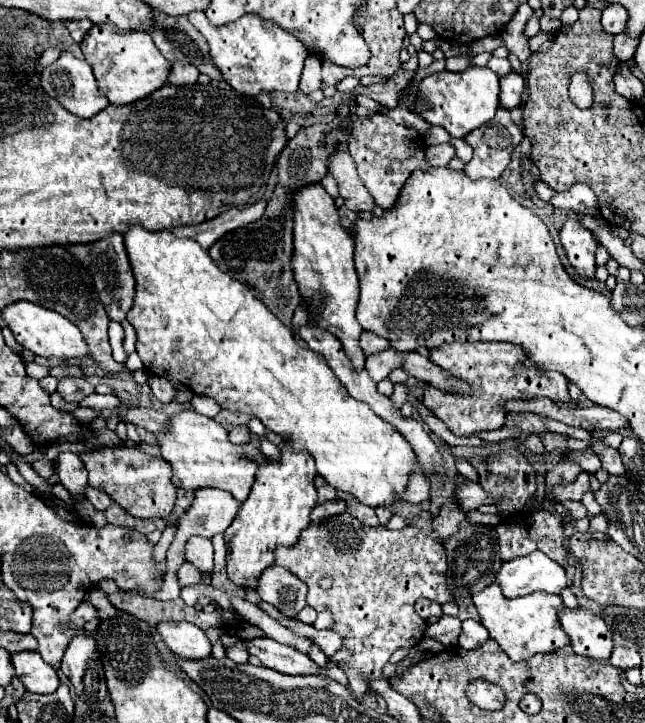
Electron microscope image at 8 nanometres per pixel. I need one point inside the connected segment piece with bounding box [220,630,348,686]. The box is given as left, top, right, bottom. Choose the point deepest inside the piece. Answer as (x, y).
(284, 659)

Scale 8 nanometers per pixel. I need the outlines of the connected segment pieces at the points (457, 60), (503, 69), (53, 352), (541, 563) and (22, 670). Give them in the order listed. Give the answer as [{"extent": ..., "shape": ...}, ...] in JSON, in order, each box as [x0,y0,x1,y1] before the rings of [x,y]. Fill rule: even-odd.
[{"extent":[446,52,472,72],"shape":[[[468,52],[466,56],[454,56],[454,58],[448,58],[448,60],[446,60],[446,70],[450,70],[450,72],[462,72],[464,68],[468,68],[470,58],[472,58],[470,52]]]},{"extent":[486,58,512,76],"shape":[[[490,58],[490,62],[486,64],[492,72],[496,72],[498,76],[504,76],[504,74],[508,74],[512,68],[510,68],[510,62],[508,62],[508,58]]]},{"extent":[2,300,88,358],"shape":[[[22,300],[22,302],[10,304],[8,308],[4,308],[2,318],[8,324],[8,328],[14,332],[14,338],[18,340],[18,344],[32,350],[38,356],[44,356],[44,358],[82,358],[82,356],[88,356],[88,344],[84,342],[80,330],[54,310],[48,310],[44,306]]]},{"extent":[496,552,566,598],"shape":[[[532,552],[504,562],[496,574],[496,584],[500,584],[508,598],[532,594],[536,590],[560,594],[562,588],[566,588],[566,574],[564,568],[550,560],[544,552]]]},{"extent":[12,652,60,694],"shape":[[[16,652],[12,654],[12,664],[28,692],[52,694],[60,686],[56,670],[46,664],[38,652]]]}]

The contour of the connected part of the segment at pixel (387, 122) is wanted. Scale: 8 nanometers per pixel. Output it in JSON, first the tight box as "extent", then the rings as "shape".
{"extent":[348,114,430,210],"shape":[[[370,114],[366,118],[356,118],[348,136],[348,152],[354,158],[358,176],[362,184],[372,194],[374,202],[388,210],[396,204],[396,198],[414,170],[426,171],[430,164],[426,162],[426,142],[414,128],[406,128],[396,124],[392,118],[384,114]]]}

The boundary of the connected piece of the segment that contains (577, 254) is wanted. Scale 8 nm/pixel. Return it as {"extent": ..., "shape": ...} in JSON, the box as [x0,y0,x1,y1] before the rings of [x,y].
{"extent":[560,212,598,278],"shape":[[[570,212],[568,222],[560,230],[560,242],[562,242],[564,254],[568,256],[570,264],[576,268],[576,272],[582,278],[594,278],[594,272],[596,272],[594,254],[596,254],[598,244],[592,238],[592,232],[578,224],[578,218],[580,218],[580,214]]]}

